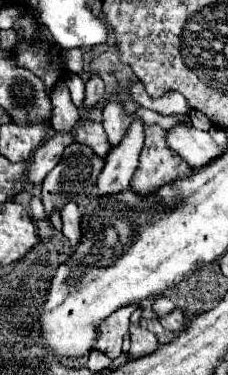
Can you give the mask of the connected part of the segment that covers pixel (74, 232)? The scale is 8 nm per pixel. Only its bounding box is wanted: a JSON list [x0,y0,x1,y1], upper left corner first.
[61,203,81,249]

